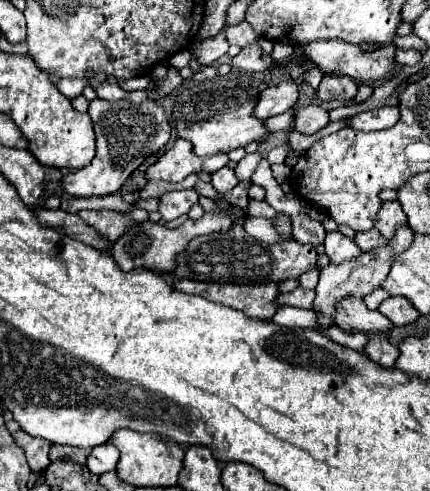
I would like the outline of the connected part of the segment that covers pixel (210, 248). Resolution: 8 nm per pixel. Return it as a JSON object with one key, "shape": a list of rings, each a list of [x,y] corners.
{"shape":[[[244,217],[234,221],[234,227],[226,233],[212,233],[194,237],[188,247],[176,255],[176,269],[168,275],[172,279],[190,279],[202,283],[236,283],[236,285],[256,285],[270,281],[298,279],[302,273],[316,265],[316,249],[312,245],[302,245],[294,239],[268,245],[244,231]]]}

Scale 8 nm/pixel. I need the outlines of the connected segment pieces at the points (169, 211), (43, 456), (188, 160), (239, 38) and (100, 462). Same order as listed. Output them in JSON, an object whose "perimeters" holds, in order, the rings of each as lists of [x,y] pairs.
{"perimeters":[[[[186,189],[186,191],[170,191],[166,195],[160,197],[160,215],[164,221],[172,221],[180,215],[186,215],[188,209],[198,203],[198,193],[194,189]]],[[[22,429],[18,433],[14,433],[14,441],[26,451],[26,459],[28,459],[28,465],[32,471],[44,471],[50,465],[48,451],[50,451],[52,443],[32,437],[32,435],[24,433]]],[[[178,139],[146,173],[148,181],[170,181],[170,183],[178,183],[184,177],[188,177],[190,173],[200,173],[200,171],[208,171],[214,173],[222,167],[228,165],[228,155],[226,153],[216,153],[210,155],[206,159],[196,157],[192,153],[192,143]]],[[[246,21],[238,23],[238,25],[228,25],[226,27],[226,39],[230,45],[238,45],[238,47],[248,47],[252,43],[256,43],[256,31],[252,31],[252,27],[248,27]]],[[[104,443],[100,447],[94,447],[88,461],[86,461],[86,467],[96,473],[96,475],[102,475],[102,473],[108,473],[108,471],[114,471],[116,465],[118,465],[118,459],[120,459],[120,453],[116,451],[116,447],[112,443]]]]}

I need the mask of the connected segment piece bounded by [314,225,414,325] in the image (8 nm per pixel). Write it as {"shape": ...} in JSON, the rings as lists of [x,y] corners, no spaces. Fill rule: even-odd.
{"shape":[[[400,225],[396,227],[396,233],[394,237],[384,245],[384,247],[378,247],[378,249],[372,249],[368,253],[362,253],[360,257],[356,259],[350,259],[350,261],[342,261],[340,265],[336,263],[328,263],[322,271],[320,271],[320,283],[316,287],[316,301],[314,301],[314,307],[318,311],[318,323],[320,325],[332,325],[334,323],[334,303],[338,301],[338,297],[344,297],[344,295],[356,295],[356,297],[364,297],[368,293],[372,293],[376,287],[380,287],[380,283],[386,279],[388,271],[390,271],[390,263],[394,261],[396,253],[404,251],[414,239],[414,231],[406,225]]]}

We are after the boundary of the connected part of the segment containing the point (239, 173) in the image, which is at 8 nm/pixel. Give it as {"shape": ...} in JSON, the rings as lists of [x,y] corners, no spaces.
{"shape":[[[256,151],[256,153],[248,153],[248,155],[238,163],[238,167],[234,169],[234,171],[236,171],[236,177],[238,177],[240,181],[250,179],[252,173],[254,173],[254,169],[258,167],[258,163],[260,163],[260,153],[258,153],[258,151]]]}

